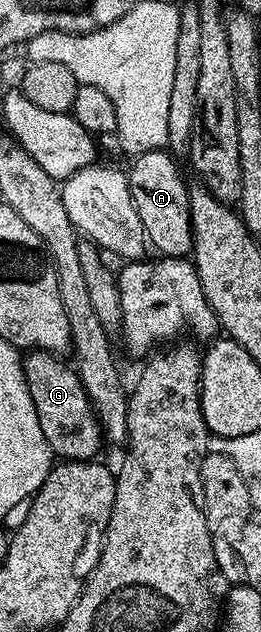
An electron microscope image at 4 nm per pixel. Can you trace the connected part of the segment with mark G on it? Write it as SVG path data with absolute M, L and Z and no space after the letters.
M50 350L26 351L22 355L25 384L29 384L29 396L33 396L33 408L37 408L52 455L59 460L91 460L98 455L99 445L104 445L103 429L78 374L59 358Z

